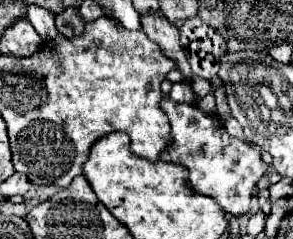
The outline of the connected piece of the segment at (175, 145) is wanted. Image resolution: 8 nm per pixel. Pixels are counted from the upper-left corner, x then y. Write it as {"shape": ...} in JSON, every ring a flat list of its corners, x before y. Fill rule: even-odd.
{"shape":[[164,98,162,110,170,118,174,142,170,144,170,148,166,148,166,152,162,152,160,160,184,166,190,172,192,188,198,194,216,200,226,214,232,216,246,214,250,210,256,182,268,168,260,158,260,150,252,148,250,144,238,138,232,138,216,116,200,112,198,106,178,104,170,98]]}

